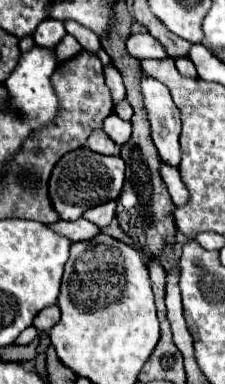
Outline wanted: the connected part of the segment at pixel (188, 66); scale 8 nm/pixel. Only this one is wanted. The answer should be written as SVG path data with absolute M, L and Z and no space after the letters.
M180 57L179 59L175 59L175 65L177 70L186 77L196 78L197 71L195 69L194 64L188 57Z

